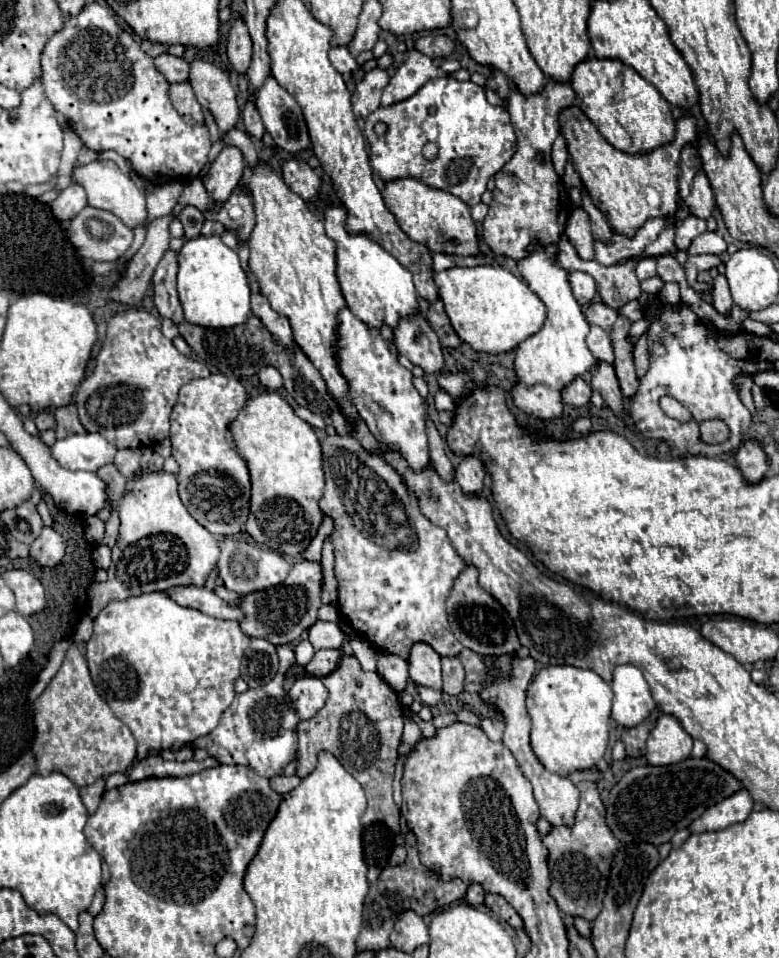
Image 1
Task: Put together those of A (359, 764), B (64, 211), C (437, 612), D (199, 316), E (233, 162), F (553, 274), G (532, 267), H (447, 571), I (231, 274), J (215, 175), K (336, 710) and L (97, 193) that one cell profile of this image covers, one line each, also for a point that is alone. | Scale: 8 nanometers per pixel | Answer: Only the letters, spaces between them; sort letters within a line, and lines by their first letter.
A K
B
C H
D I
E J
F G
L

